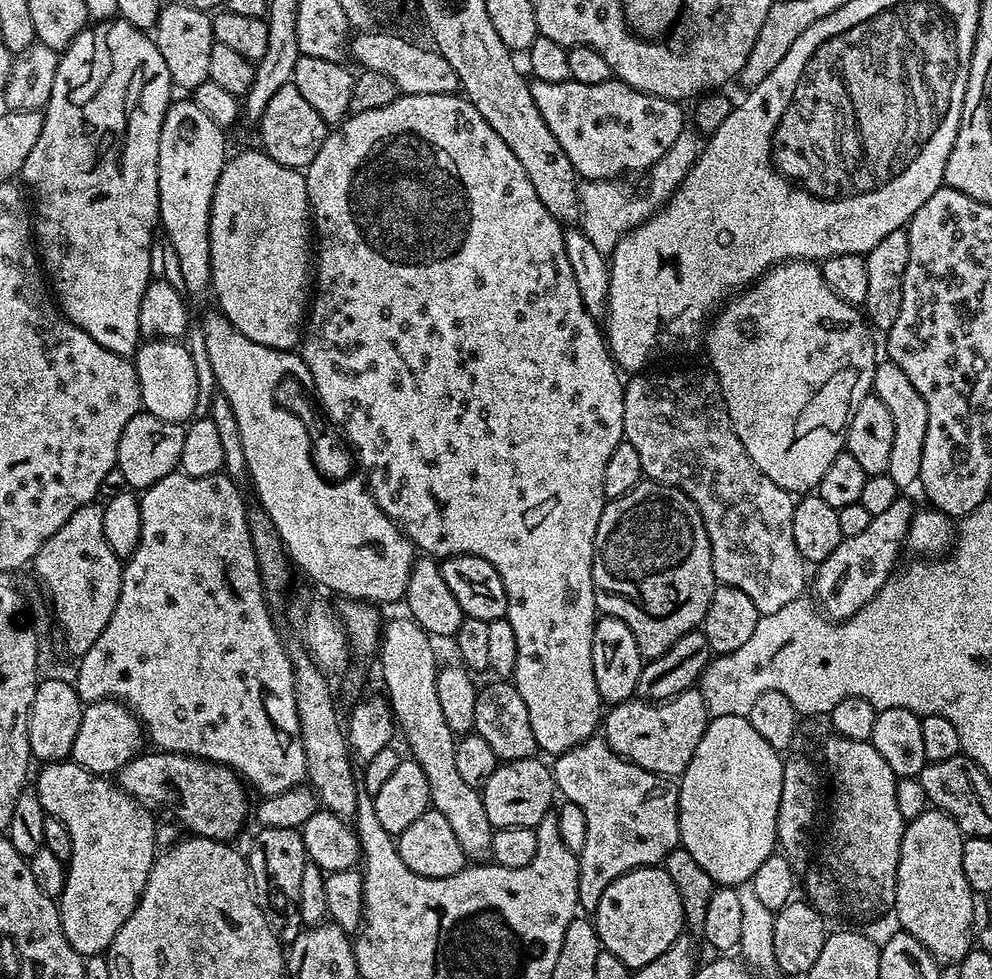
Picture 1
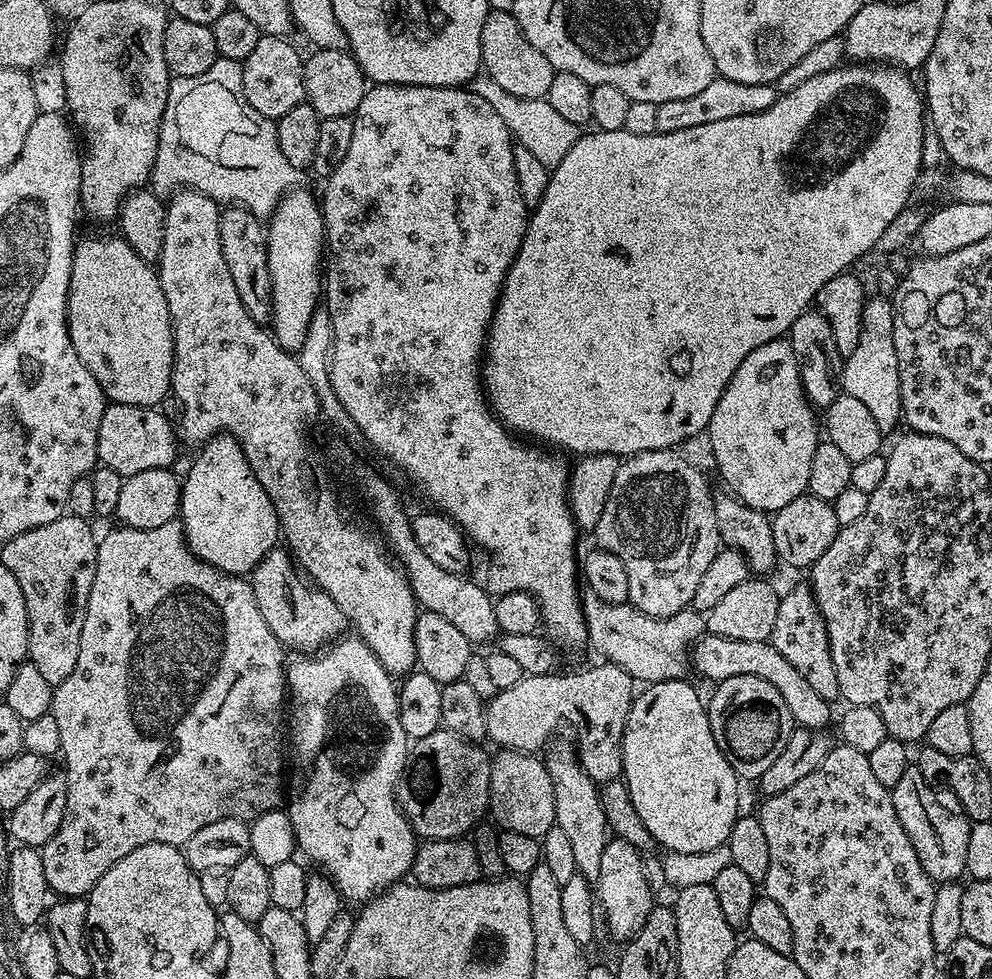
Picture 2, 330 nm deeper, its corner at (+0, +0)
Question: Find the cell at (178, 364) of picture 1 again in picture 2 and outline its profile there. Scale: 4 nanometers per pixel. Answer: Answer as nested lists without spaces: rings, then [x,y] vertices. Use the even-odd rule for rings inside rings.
[[[119,235],[81,239],[72,254],[72,273],[68,291],[68,329],[78,358],[94,374],[98,386],[113,404],[150,408],[169,395],[174,366],[174,334],[166,294],[162,294],[157,269],[147,264]]]

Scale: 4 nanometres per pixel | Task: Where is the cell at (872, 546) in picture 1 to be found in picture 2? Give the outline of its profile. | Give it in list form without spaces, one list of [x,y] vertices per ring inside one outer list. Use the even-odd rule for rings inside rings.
[[[807,583],[786,591],[780,597],[778,619],[774,621],[771,641],[773,646],[806,678],[806,683],[822,698],[832,702],[840,696],[838,690],[838,674],[834,674],[834,658],[830,658],[830,642],[826,634],[826,622],[820,613],[816,595],[812,593]]]

